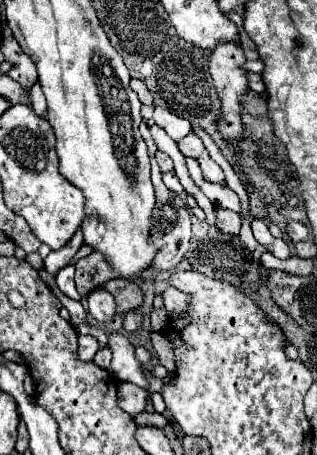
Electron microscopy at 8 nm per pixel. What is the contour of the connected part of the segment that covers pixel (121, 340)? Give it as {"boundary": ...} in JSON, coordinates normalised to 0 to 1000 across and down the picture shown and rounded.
{"boundary":[[[350,734],[338,760],[356,774],[356,791],[350,791],[344,818],[363,831],[413,840],[413,844],[426,844],[426,848],[438,848],[438,853],[451,853],[464,862],[470,857],[470,835],[457,826],[451,804],[426,787],[420,756],[388,734]]]}

